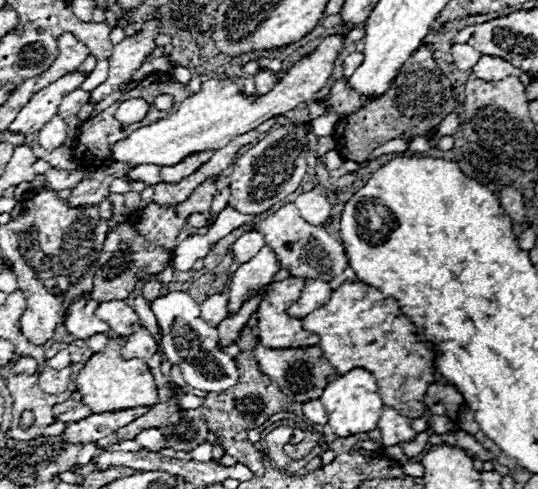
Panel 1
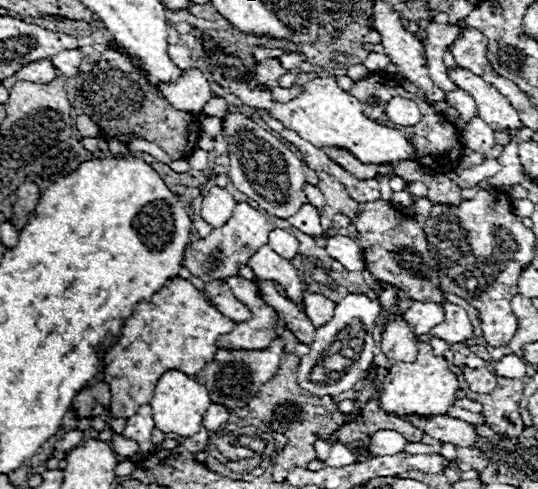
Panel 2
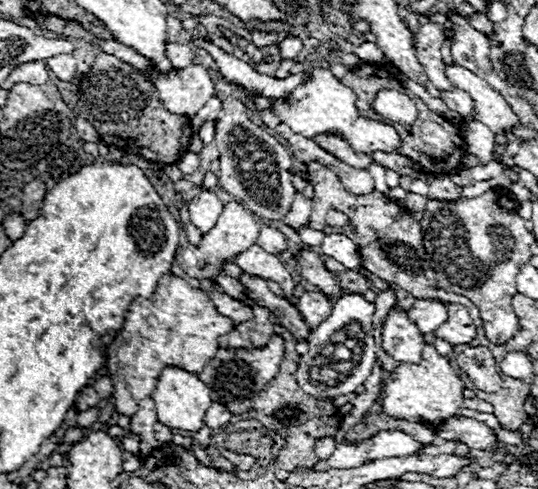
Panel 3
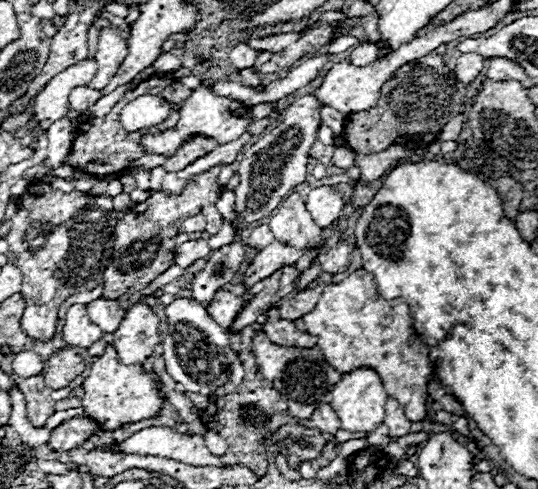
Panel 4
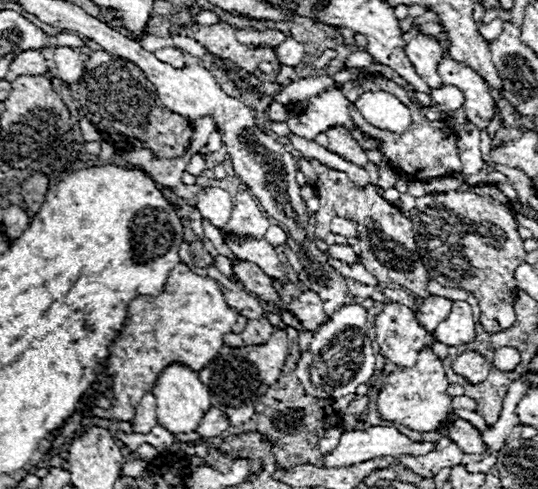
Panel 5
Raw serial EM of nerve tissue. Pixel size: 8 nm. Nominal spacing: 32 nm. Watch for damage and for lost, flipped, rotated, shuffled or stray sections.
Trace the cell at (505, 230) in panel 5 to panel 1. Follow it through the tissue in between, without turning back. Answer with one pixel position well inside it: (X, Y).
(50, 251)

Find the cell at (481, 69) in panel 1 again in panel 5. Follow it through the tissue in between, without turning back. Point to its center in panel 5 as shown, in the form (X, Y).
(33, 61)

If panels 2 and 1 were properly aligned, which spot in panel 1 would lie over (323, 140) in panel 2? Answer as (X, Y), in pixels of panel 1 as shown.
(214, 141)

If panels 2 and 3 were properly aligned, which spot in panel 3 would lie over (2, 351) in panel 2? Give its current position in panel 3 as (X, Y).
(3, 343)

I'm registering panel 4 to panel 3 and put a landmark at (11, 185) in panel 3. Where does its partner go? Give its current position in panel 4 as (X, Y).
(532, 185)

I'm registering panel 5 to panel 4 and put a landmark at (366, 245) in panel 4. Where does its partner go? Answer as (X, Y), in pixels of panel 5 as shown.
(175, 245)

